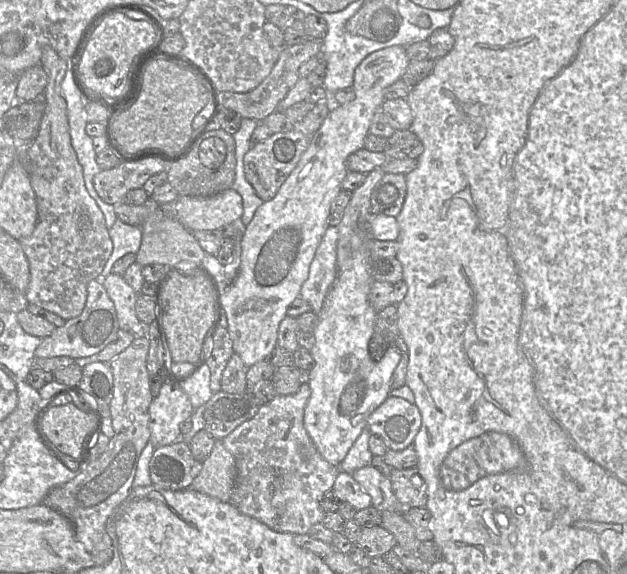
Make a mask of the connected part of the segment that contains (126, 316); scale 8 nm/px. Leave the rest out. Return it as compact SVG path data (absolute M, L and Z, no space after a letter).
M110 273L102 284L112 300L121 330L131 332L136 337L146 337L148 325L142 323L135 310L138 293L119 274Z

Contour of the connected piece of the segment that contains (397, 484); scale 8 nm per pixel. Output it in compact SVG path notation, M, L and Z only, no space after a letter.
M416 467L407 469L391 469L390 480L392 490L405 509L413 507L425 507L427 502L427 485L423 482L416 487L412 483L412 477L418 474Z

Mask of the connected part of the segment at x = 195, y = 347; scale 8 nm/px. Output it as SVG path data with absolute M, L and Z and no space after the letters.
M170 269L158 284L156 297L157 327L163 327L174 362L189 362L199 365L204 339L215 326L215 307L211 285L200 275L185 276Z

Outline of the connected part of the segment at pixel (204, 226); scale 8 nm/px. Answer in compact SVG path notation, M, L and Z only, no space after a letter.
M232 188L209 197L179 196L173 203L173 217L190 231L220 229L231 222L238 222L242 214L242 198Z

